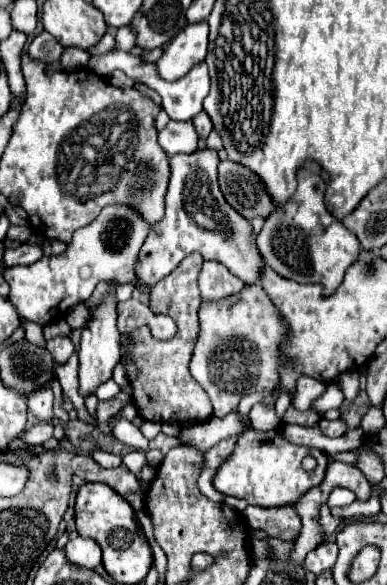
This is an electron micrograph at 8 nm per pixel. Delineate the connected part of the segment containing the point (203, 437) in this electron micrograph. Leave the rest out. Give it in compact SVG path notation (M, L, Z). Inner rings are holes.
M230 412L230 416L224 416L224 418L214 416L204 424L194 424L192 428L182 428L178 434L178 440L180 440L180 444L190 446L198 452L206 452L220 440L238 436L244 430L244 426L250 426L250 418L242 416L240 412Z

